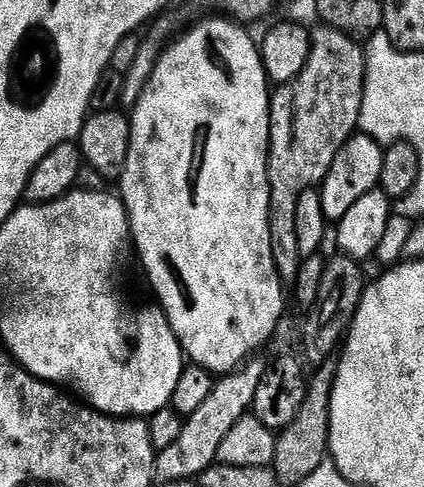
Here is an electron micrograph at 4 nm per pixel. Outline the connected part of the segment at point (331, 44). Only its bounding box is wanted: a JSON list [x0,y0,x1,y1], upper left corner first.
[267,26,365,282]

